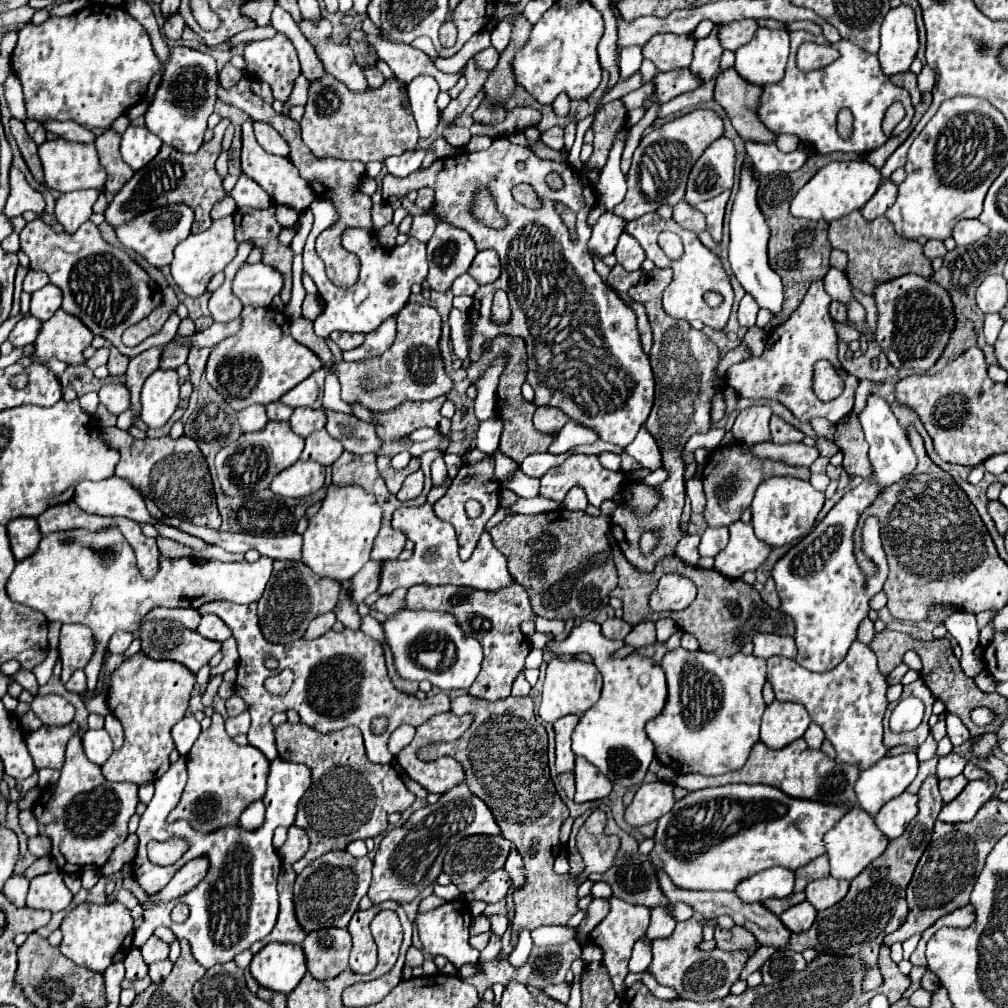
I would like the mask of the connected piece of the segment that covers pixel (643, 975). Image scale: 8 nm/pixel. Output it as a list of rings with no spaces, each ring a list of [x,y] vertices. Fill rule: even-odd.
[[[641,971],[641,973],[629,973],[627,975],[627,985],[633,985],[633,983],[643,983],[655,997],[659,997],[659,999],[677,999],[677,993],[673,991],[673,989],[669,989],[669,987],[663,987],[663,985],[659,985],[657,981],[655,981],[655,977],[649,977],[647,975],[647,971]]]

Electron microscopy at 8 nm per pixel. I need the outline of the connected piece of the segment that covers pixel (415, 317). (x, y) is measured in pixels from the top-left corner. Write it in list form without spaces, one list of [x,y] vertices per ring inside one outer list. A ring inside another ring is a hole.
[[[407,303],[403,311],[399,311],[399,331],[395,343],[379,357],[369,357],[353,363],[335,363],[331,351],[327,353],[325,339],[315,335],[313,323],[305,317],[299,317],[291,323],[291,337],[311,349],[323,361],[323,365],[329,365],[329,369],[335,371],[341,385],[341,399],[345,403],[359,403],[369,411],[385,413],[405,401],[431,401],[453,391],[453,381],[445,373],[439,351],[441,325],[441,317],[433,307]]]

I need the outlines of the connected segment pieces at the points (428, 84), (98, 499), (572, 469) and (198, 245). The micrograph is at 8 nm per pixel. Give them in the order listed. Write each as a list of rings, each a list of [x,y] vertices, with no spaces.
[[[421,75],[407,85],[407,93],[411,95],[411,111],[419,125],[419,135],[427,139],[439,123],[439,109],[435,105],[439,85],[433,77]]]
[[[119,477],[79,483],[73,501],[83,511],[93,515],[127,517],[137,523],[153,523],[153,517],[147,511],[139,491]]]
[[[571,455],[571,457],[567,457],[561,465],[551,467],[551,469],[541,477],[541,495],[543,495],[543,497],[551,497],[551,499],[555,499],[555,501],[561,503],[561,501],[565,499],[565,495],[569,493],[569,489],[575,487],[575,485],[579,485],[579,487],[585,489],[588,502],[591,503],[593,507],[601,509],[601,503],[613,499],[613,497],[619,493],[619,489],[623,487],[625,481],[627,481],[627,475],[625,475],[625,473],[613,473],[613,471],[605,469],[605,467],[599,463],[599,459],[593,457],[593,455]]]
[[[223,217],[211,223],[207,231],[191,233],[187,239],[183,239],[175,247],[175,259],[171,261],[171,275],[173,281],[183,289],[189,297],[199,297],[205,293],[209,279],[223,271],[233,257],[237,255],[237,241],[235,241],[235,229],[233,229],[233,217]]]

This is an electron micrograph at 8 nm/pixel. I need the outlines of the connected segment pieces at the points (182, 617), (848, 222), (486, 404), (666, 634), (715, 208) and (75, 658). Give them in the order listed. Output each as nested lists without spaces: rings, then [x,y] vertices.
[[[155,609],[151,611],[151,615],[147,615],[145,621],[153,621],[153,619],[175,619],[185,627],[189,627],[191,631],[197,631],[201,615],[195,609]]]
[[[853,211],[847,217],[829,223],[829,241],[835,249],[841,249],[847,253],[849,263],[847,263],[845,273],[847,273],[851,285],[867,295],[873,295],[875,287],[879,283],[897,279],[907,273],[915,273],[925,279],[929,279],[933,275],[931,261],[925,257],[923,247],[917,241],[907,241],[907,239],[895,235],[891,221],[887,217],[877,217],[873,221],[865,221],[859,211]]]
[[[497,357],[495,363],[485,371],[483,379],[475,383],[477,399],[475,399],[475,417],[479,421],[491,419],[497,415],[497,383],[499,375],[507,363],[507,357]]]
[[[662,618],[655,623],[657,625],[657,641],[665,641],[669,639],[675,631],[678,631],[678,627],[671,618]]]
[[[723,191],[721,195],[717,195],[717,197],[709,199],[709,201],[703,201],[699,205],[695,205],[695,209],[699,209],[707,217],[707,231],[711,233],[711,237],[717,243],[721,241],[721,229],[723,229],[725,207],[729,195],[731,195],[729,191]]]
[[[75,623],[75,625],[63,625],[61,627],[61,641],[59,641],[59,659],[63,663],[61,681],[67,683],[73,671],[83,669],[91,655],[93,655],[93,633],[87,625]]]

